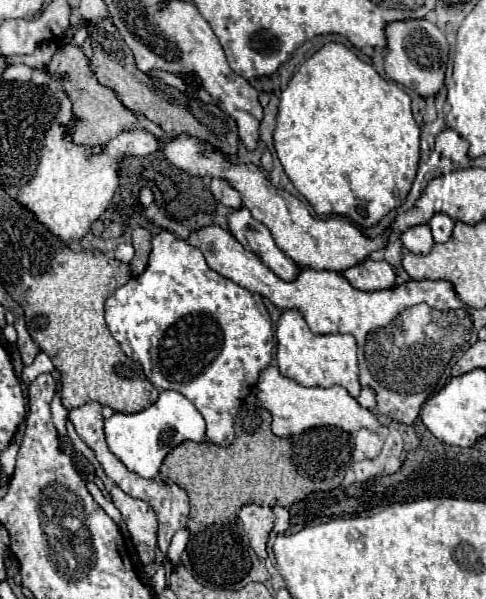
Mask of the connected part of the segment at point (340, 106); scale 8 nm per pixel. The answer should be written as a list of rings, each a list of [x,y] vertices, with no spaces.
[[[326,43],[320,51],[316,51],[300,69],[298,73],[290,79],[288,87],[282,91],[280,95],[280,105],[278,105],[278,115],[276,115],[276,129],[274,129],[274,147],[276,147],[276,155],[286,171],[286,175],[290,177],[290,181],[294,183],[296,191],[302,193],[308,203],[314,207],[314,211],[318,215],[342,215],[346,219],[350,219],[352,223],[356,223],[362,229],[368,227],[376,227],[390,211],[398,209],[410,187],[412,181],[416,177],[416,169],[418,169],[418,157],[420,157],[420,129],[412,117],[412,109],[410,109],[410,97],[408,93],[394,81],[386,81],[382,79],[376,69],[368,63],[364,63],[354,51],[350,51],[346,45],[342,43]]]

